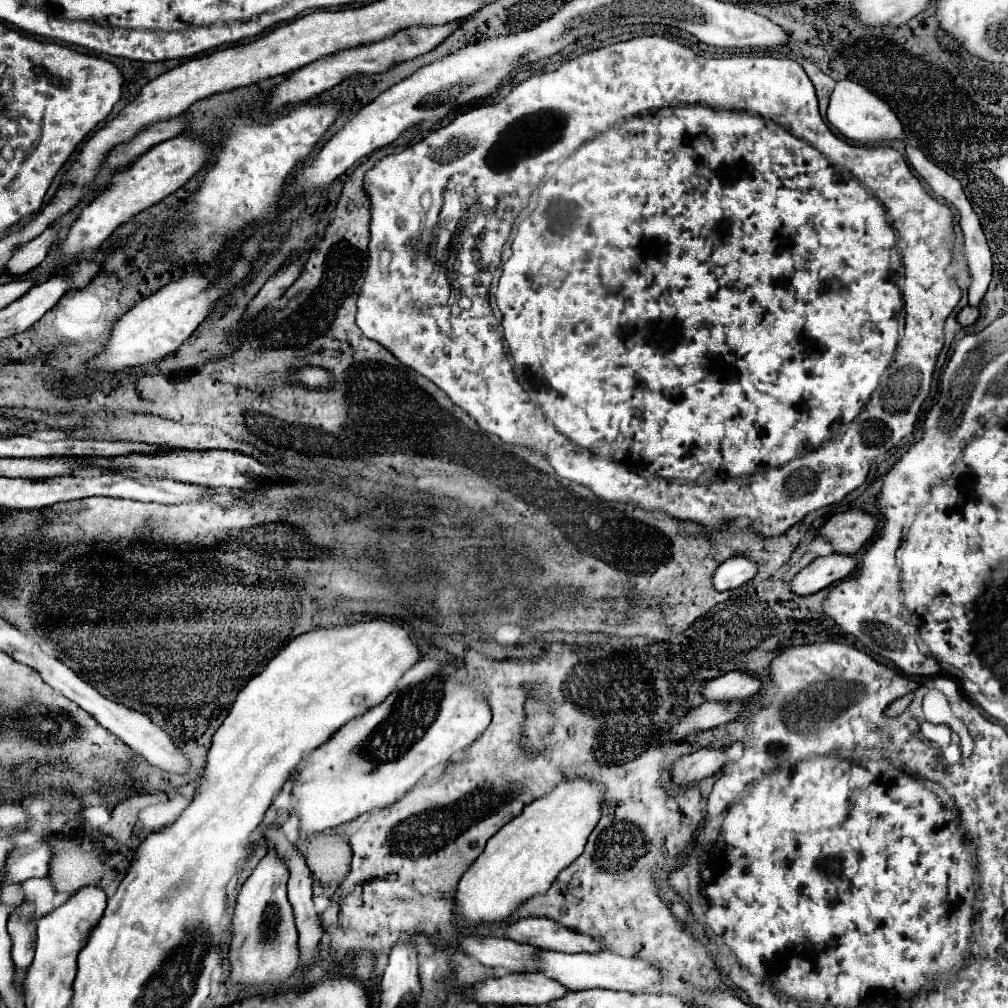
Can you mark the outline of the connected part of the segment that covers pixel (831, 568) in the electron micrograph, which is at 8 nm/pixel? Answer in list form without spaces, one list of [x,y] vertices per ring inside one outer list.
[[[825,556],[815,558],[809,566],[805,566],[795,578],[791,580],[791,592],[797,596],[815,594],[835,582],[841,582],[855,570],[853,556]]]

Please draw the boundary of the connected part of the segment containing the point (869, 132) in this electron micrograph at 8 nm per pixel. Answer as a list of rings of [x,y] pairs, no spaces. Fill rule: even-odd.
[[[839,80],[837,82],[837,86],[831,94],[831,100],[829,100],[827,120],[845,138],[849,138],[857,144],[873,146],[873,144],[879,144],[885,140],[905,140],[903,124],[899,122],[895,112],[891,112],[889,104],[853,80]]]

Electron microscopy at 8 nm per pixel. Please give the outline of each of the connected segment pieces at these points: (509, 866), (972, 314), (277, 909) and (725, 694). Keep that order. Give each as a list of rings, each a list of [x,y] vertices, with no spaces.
[[[565,780],[555,792],[531,802],[523,808],[523,812],[505,824],[485,846],[483,854],[475,860],[475,864],[465,872],[457,888],[457,908],[461,920],[457,926],[477,926],[477,924],[493,924],[507,918],[523,900],[529,896],[537,896],[547,892],[557,874],[567,868],[585,848],[589,834],[599,822],[599,808],[603,798],[603,786],[589,784],[587,780]]]
[[[965,306],[965,308],[957,314],[957,322],[959,322],[961,326],[971,326],[977,318],[979,318],[979,310],[977,310],[977,308],[971,308],[971,306]]]
[[[269,850],[243,884],[231,920],[233,940],[229,946],[229,964],[231,980],[235,984],[267,986],[269,990],[277,990],[297,970],[297,930],[293,908],[287,900],[287,880],[289,876],[283,868],[283,862],[279,862],[275,852]]]
[[[727,672],[705,684],[701,696],[709,702],[737,702],[759,692],[759,680],[745,672]]]

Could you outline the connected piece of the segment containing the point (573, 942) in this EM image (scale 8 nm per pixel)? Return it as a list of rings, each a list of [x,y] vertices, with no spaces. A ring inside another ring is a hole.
[[[521,918],[505,928],[505,938],[519,944],[531,944],[535,948],[559,950],[559,952],[599,952],[601,940],[591,940],[569,928],[561,928],[547,918]]]

